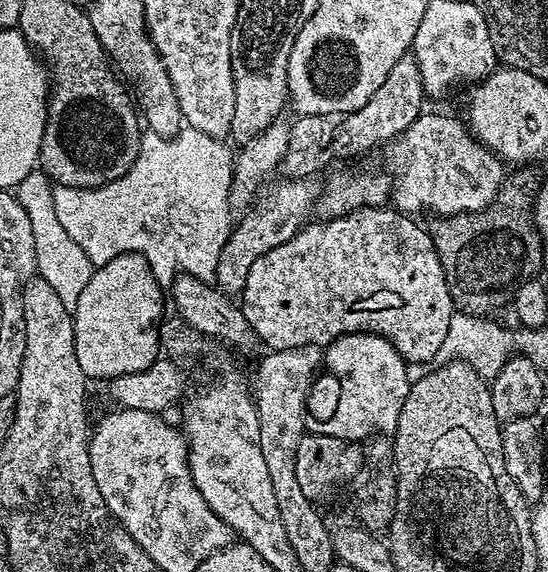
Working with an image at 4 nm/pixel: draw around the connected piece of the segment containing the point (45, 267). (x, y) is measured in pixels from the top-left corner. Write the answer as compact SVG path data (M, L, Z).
M35 168L31 174L24 176L24 180L20 180L16 197L24 212L28 212L28 220L32 220L32 240L36 240L38 257L37 273L44 280L48 280L56 296L60 296L60 304L64 304L66 310L73 311L80 298L80 292L87 287L96 266L90 262L84 249L68 236L67 229L61 227L53 203L54 188L55 183L51 182L49 176L41 169Z

